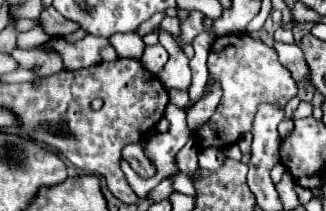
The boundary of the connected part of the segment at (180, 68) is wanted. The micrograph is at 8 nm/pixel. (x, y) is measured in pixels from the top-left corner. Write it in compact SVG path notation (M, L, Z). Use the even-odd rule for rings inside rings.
M163 30L159 32L159 42L169 50L169 62L159 72L161 84L167 90L177 88L177 90L189 92L189 86L191 86L191 68L189 68L187 56L179 50L179 46L173 42L173 38L167 32L163 32Z

